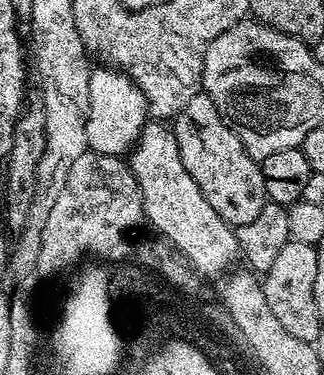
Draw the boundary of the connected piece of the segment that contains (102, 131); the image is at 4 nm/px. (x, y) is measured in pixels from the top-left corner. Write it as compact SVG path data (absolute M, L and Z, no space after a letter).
M101 65L89 73L89 112L87 113L87 141L89 150L98 151L101 155L124 156L141 136L141 129L147 122L145 98L132 79L123 71L108 65Z

